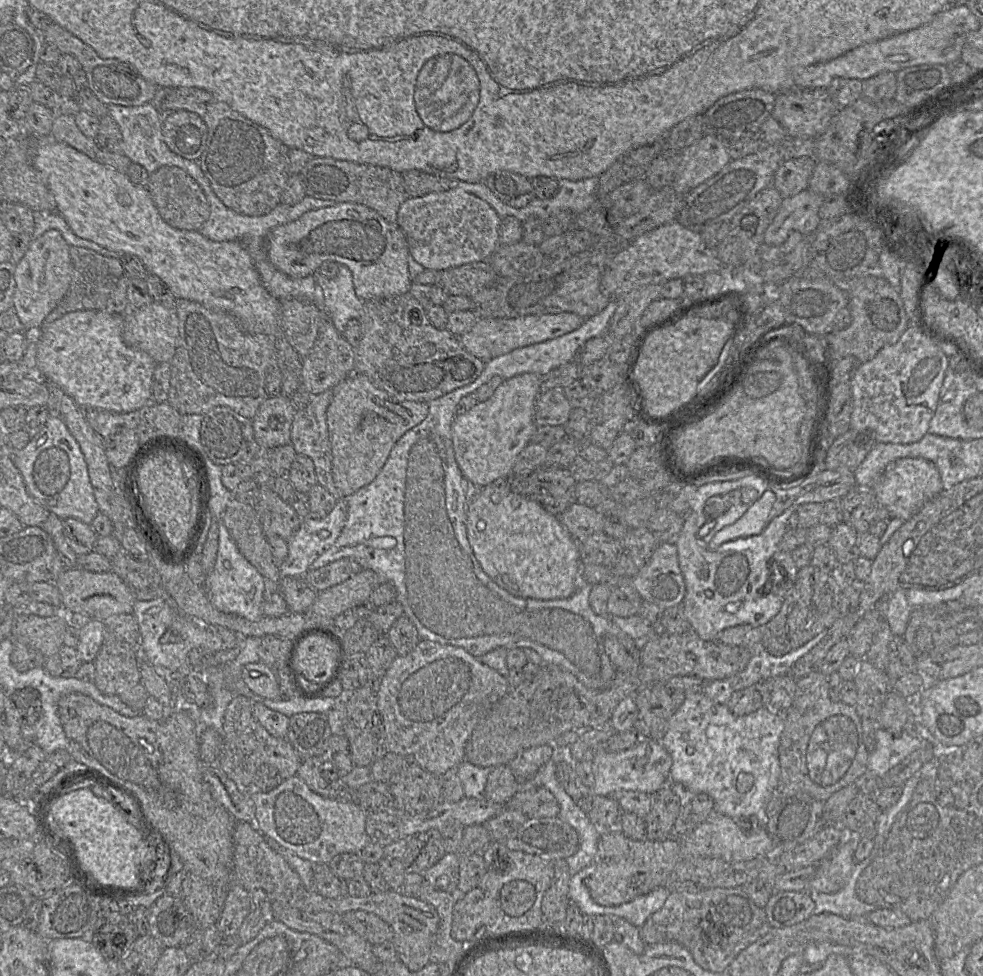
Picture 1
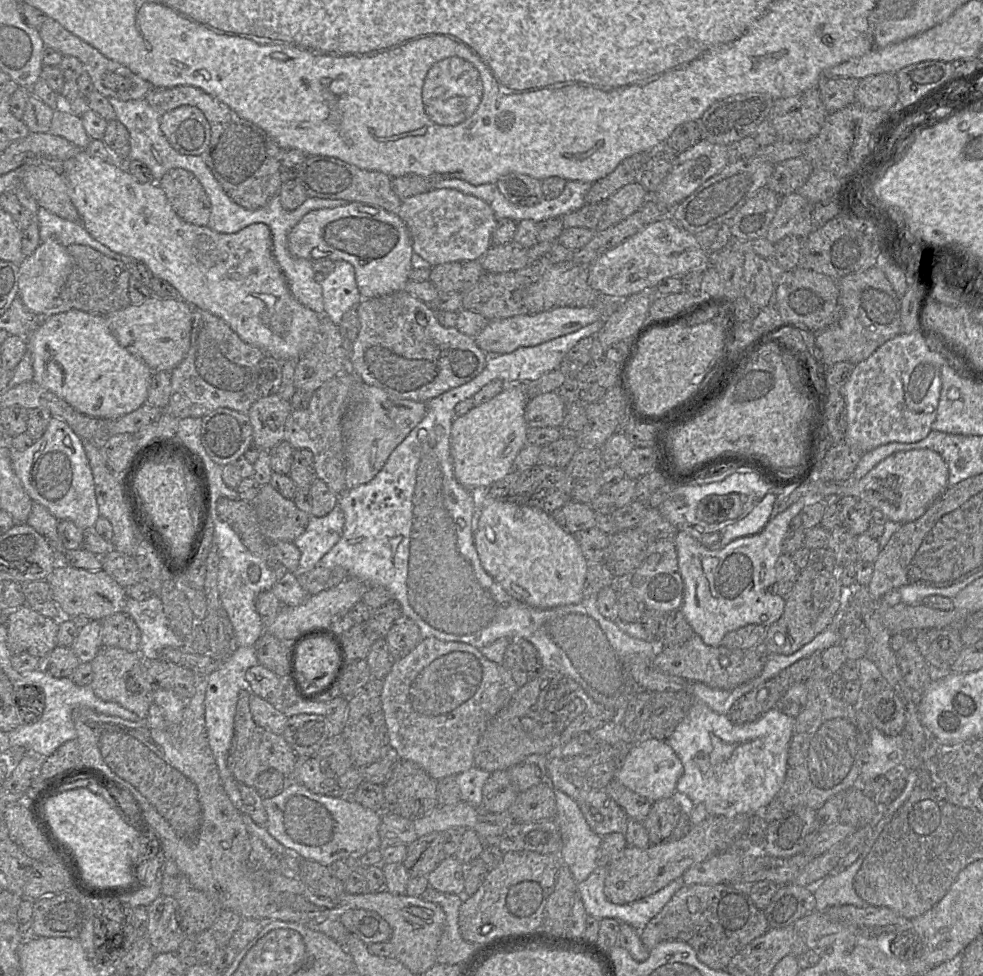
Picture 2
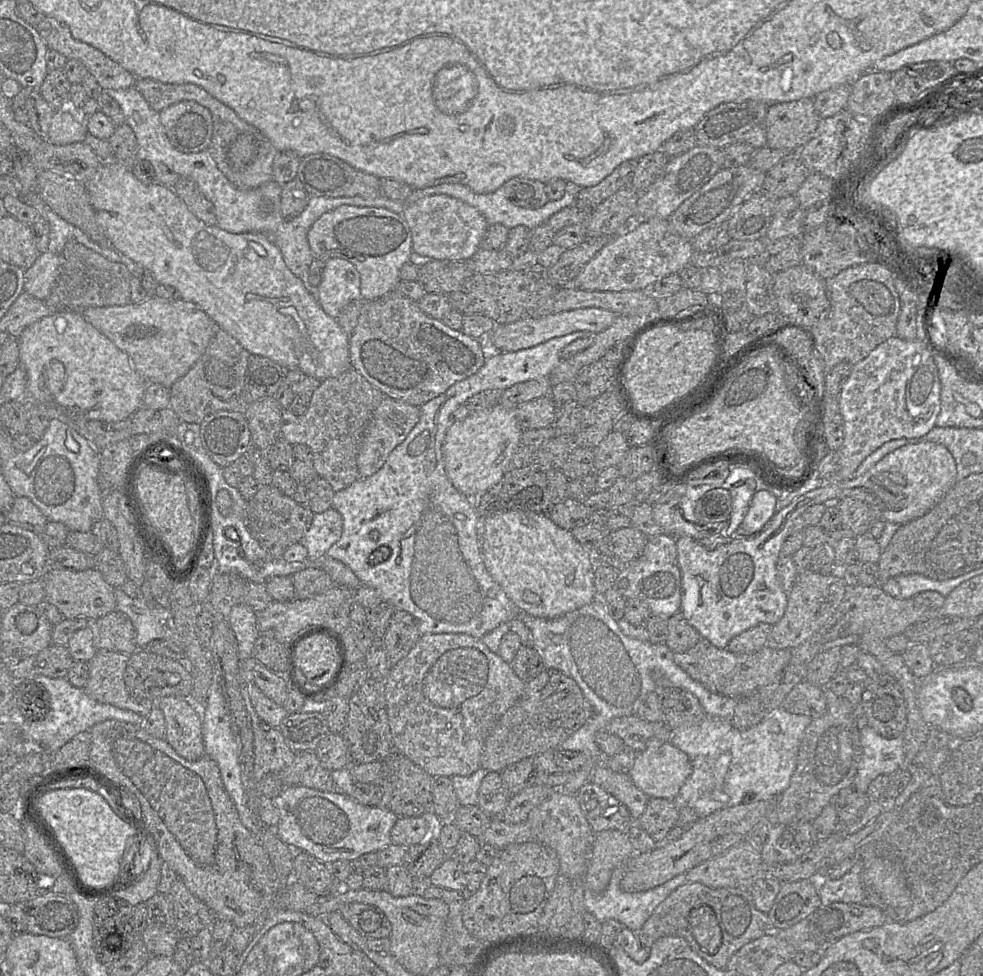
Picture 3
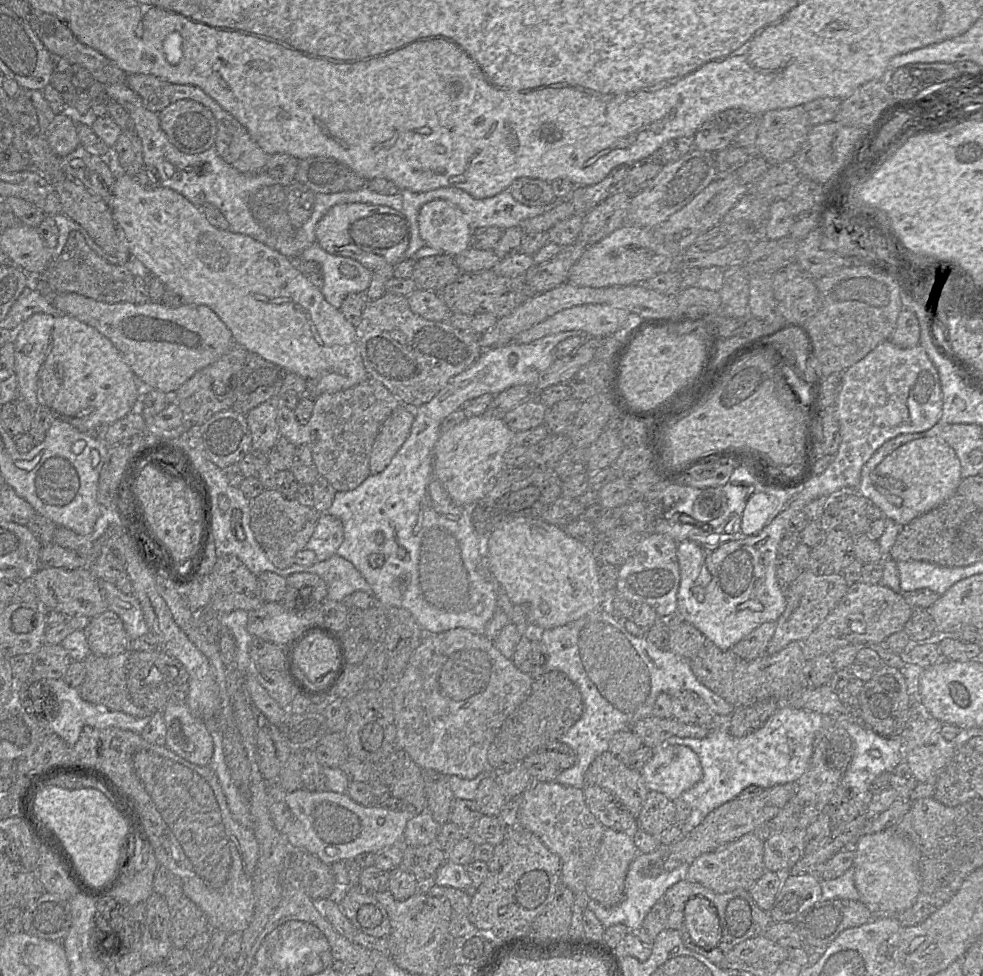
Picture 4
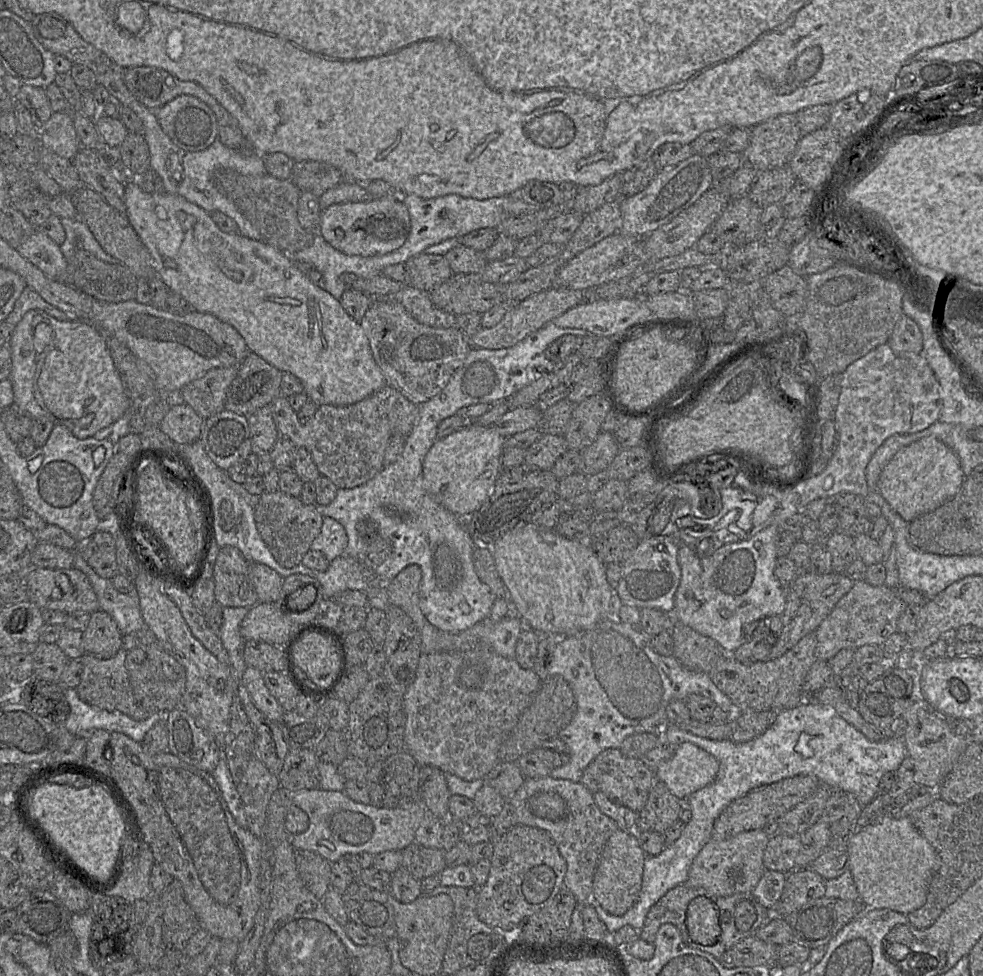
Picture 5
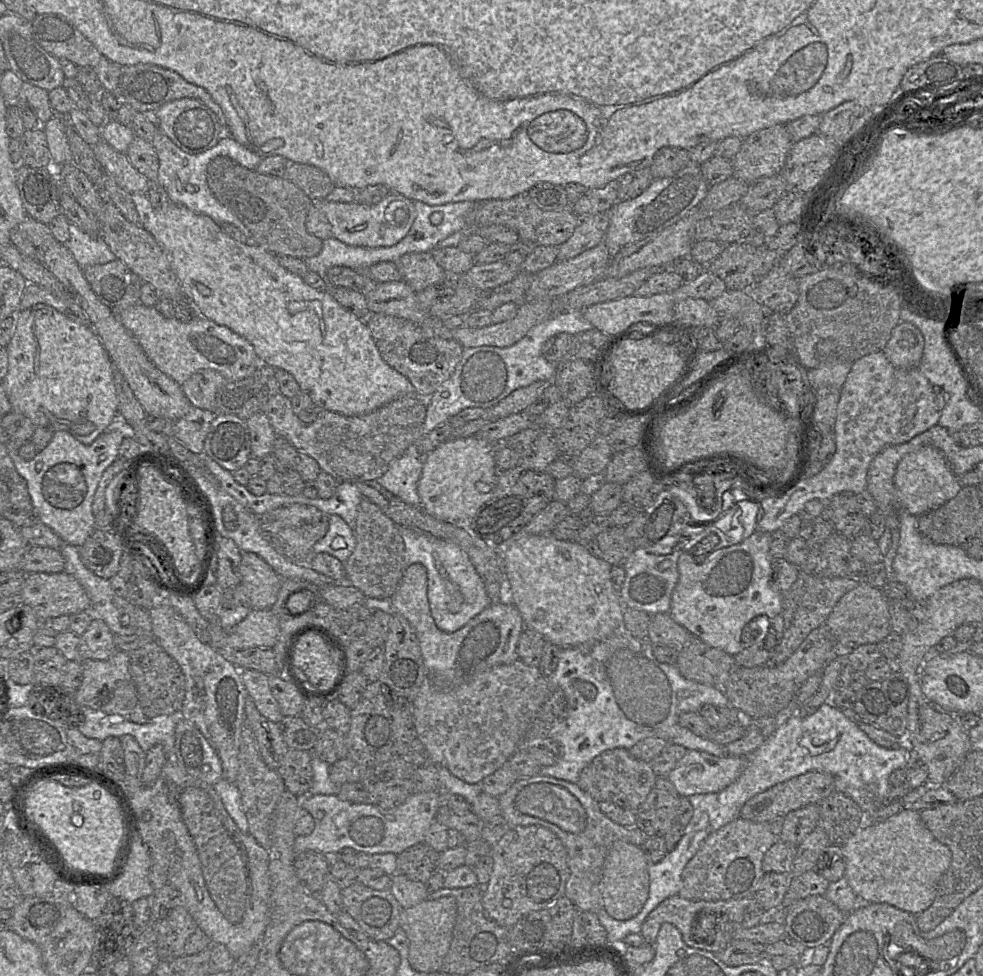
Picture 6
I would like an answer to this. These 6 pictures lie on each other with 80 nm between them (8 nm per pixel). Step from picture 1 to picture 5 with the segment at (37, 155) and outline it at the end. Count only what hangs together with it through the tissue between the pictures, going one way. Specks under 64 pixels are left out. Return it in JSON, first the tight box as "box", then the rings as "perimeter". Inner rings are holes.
{"box":[125,178,386,406],"perimeter":[[[136,178],[125,181],[125,203],[126,216],[137,232],[143,244],[147,247],[155,268],[156,274],[162,279],[171,292],[180,294],[192,306],[195,311],[210,313],[221,321],[231,325],[245,340],[249,352],[253,352],[266,362],[280,370],[296,376],[302,383],[304,393],[317,406],[334,405],[346,406],[357,403],[386,385],[384,376],[375,363],[369,340],[362,329],[360,322],[351,318],[341,306],[339,300],[335,299],[324,289],[315,286],[308,276],[303,274],[294,264],[291,256],[284,254],[262,241],[256,241],[241,234],[229,234],[221,231],[212,220],[210,213],[206,212],[194,203],[189,202],[180,195],[173,193],[151,194],[145,192]]]}

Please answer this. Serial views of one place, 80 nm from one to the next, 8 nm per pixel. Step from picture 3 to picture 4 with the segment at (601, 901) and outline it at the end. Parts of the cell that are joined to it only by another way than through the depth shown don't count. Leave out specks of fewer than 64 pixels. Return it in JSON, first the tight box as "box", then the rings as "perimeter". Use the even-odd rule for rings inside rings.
{"box":[587,845,690,933],"perimeter":[[[660,845],[654,852],[648,854],[637,854],[629,866],[625,879],[624,898],[619,904],[612,907],[605,907],[595,900],[588,900],[587,908],[594,912],[604,928],[616,924],[624,924],[632,932],[636,933],[641,928],[642,922],[650,909],[664,895],[664,893],[674,884],[686,880],[690,864],[682,864],[670,872],[653,875],[653,863],[663,857],[665,847],[668,846]]]}

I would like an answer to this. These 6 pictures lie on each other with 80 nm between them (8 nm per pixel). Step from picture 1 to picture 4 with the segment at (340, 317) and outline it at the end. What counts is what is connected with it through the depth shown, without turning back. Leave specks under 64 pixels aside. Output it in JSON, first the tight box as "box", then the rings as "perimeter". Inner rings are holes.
{"box":[293,242,373,309],"perimeter":[[[314,242],[310,247],[304,250],[303,253],[293,261],[295,261],[295,267],[296,262],[299,261],[316,261],[321,264],[322,275],[324,277],[324,283],[321,288],[321,292],[326,301],[337,309],[341,307],[343,300],[349,294],[366,292],[371,284],[373,277],[372,272],[361,265],[359,262],[348,257],[330,254],[323,250],[316,242]],[[342,265],[350,265],[355,267],[355,269],[357,270],[357,276],[355,276],[353,279],[348,278],[341,271]]]}

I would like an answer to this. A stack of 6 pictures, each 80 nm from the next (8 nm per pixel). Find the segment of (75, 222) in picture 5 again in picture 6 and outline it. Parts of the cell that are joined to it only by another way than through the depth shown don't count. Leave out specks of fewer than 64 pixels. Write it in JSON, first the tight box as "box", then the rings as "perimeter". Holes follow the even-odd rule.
{"box":[64,223,117,270],"perimeter":[[[72,223],[69,224],[68,230],[70,238],[64,245],[82,270],[117,259],[100,236],[92,236]]]}

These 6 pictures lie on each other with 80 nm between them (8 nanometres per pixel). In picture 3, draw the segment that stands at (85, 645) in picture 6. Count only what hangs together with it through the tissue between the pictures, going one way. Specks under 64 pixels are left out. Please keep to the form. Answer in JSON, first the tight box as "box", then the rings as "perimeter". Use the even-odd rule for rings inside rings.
{"box":[91,610,137,655],"perimeter":[[[118,610],[91,620],[93,643],[97,650],[121,652],[128,655],[137,649],[136,631],[129,617]]]}

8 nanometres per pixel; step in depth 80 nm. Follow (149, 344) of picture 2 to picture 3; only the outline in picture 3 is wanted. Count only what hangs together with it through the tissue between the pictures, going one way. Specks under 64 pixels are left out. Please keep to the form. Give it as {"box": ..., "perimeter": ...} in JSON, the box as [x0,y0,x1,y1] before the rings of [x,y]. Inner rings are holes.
{"box":[81,296,219,389],"perimeter":[[[155,296],[139,304],[88,307],[81,314],[129,356],[147,383],[157,383],[169,389],[202,356],[219,327],[192,302]]]}

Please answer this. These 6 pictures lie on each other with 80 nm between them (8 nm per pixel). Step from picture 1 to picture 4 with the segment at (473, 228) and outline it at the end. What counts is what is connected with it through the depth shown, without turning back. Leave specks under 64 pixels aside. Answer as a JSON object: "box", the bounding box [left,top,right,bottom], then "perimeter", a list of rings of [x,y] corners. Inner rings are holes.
{"box":[418,200,473,256],"perimeter":[[[446,200],[423,205],[418,216],[419,233],[426,247],[455,256],[470,247],[473,230],[469,217]]]}

